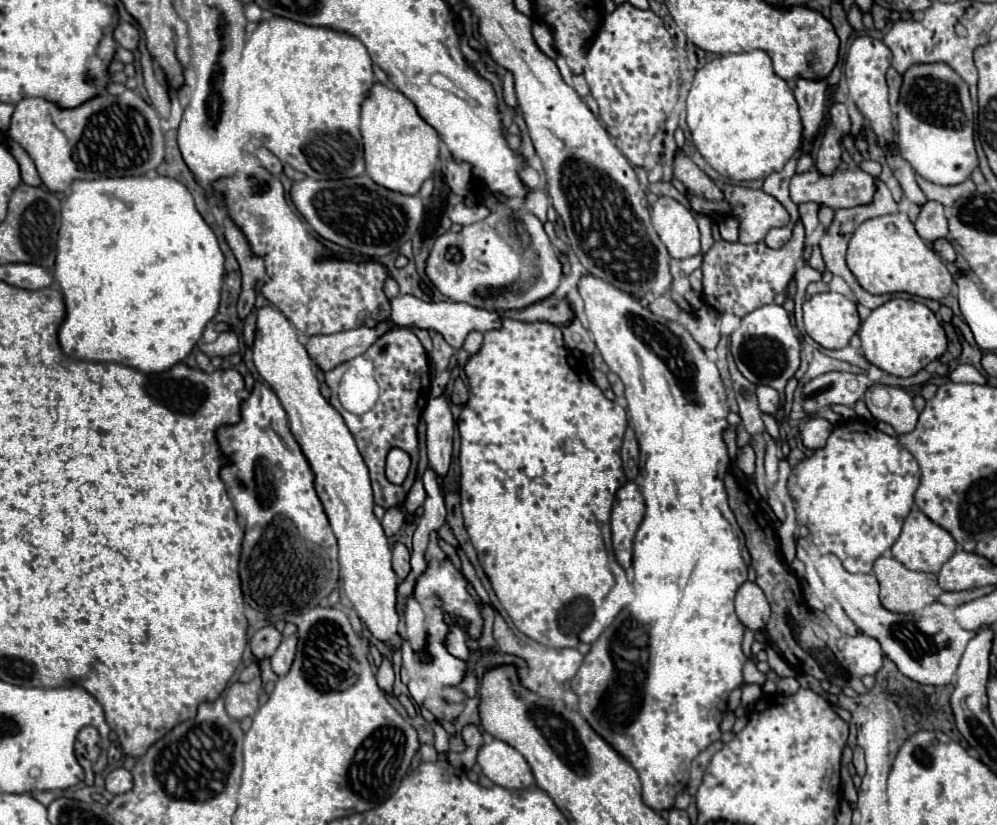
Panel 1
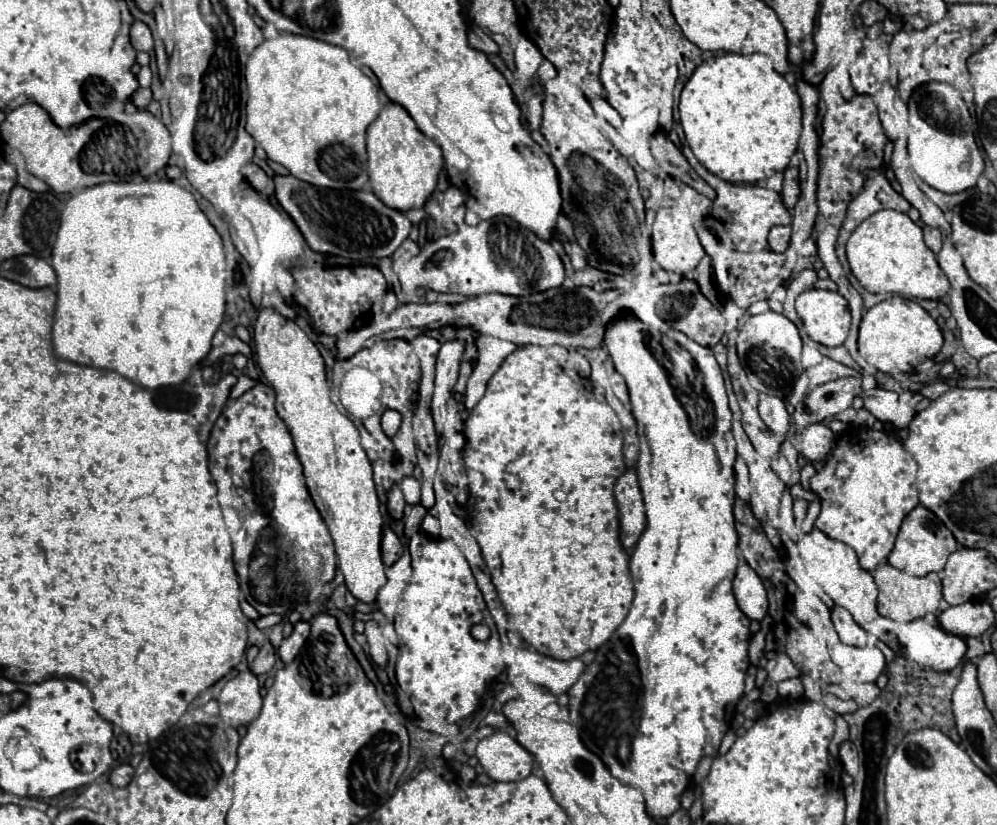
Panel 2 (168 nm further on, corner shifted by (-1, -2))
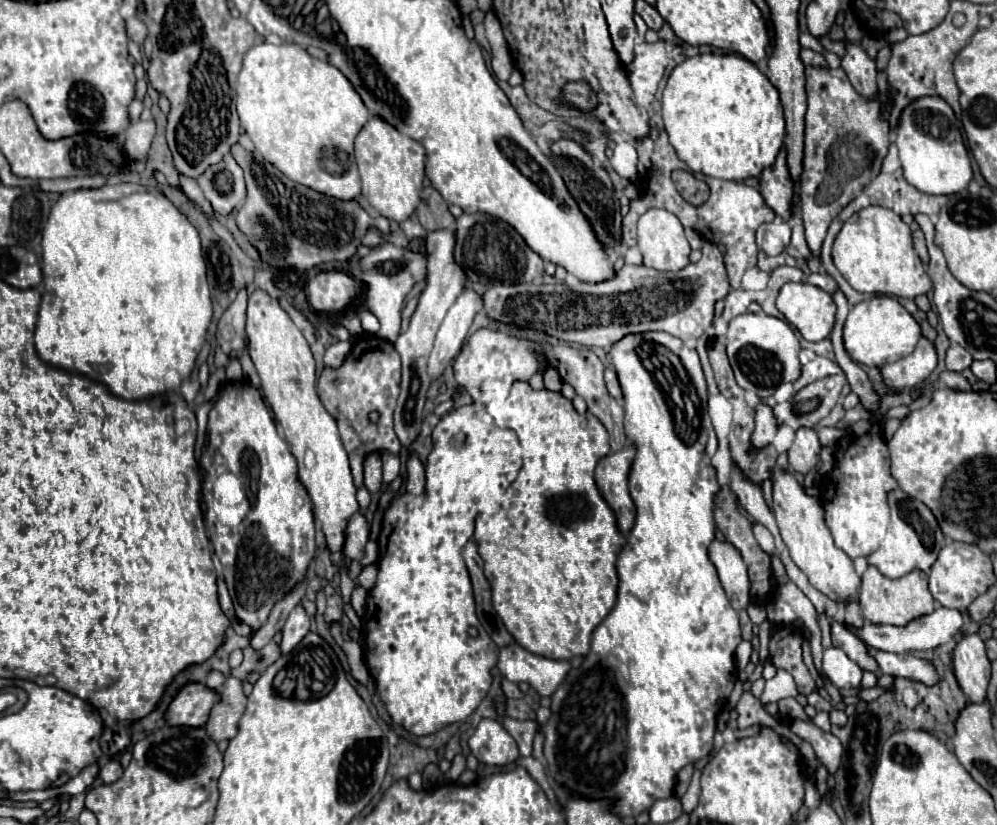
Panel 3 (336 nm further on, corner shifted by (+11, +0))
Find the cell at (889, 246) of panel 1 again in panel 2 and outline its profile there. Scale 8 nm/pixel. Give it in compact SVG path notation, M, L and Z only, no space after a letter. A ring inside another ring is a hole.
M885 209L865 219L847 241L847 259L859 283L871 293L897 293L917 299L941 299L951 289L951 283L947 283L947 275L943 275L943 269L937 263L937 255L923 243L921 227L917 227L905 213L899 211Z

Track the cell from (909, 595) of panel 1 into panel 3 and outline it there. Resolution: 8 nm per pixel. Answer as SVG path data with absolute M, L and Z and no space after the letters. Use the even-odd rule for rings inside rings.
M869 567L861 577L857 601L859 601L859 607L865 615L865 619L875 625L905 627L909 621L929 615L933 611L933 595L929 593L929 587L927 587L927 575L919 569L913 569L911 573L907 573L899 579L889 579L885 575L881 575L875 567Z

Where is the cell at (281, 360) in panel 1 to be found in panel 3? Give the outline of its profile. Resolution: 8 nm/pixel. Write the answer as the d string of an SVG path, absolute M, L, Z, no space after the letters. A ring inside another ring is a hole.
M255 289L249 297L247 347L261 377L261 393L269 401L277 421L281 423L285 441L291 445L291 453L297 459L299 477L309 491L315 515L323 523L323 533L327 537L331 557L337 565L341 565L343 525L347 525L347 517L359 511L349 459L337 433L335 419L327 413L317 397L315 361L305 337L281 309L279 301L269 297L263 289ZM307 451L315 455L315 465L311 467L305 465Z

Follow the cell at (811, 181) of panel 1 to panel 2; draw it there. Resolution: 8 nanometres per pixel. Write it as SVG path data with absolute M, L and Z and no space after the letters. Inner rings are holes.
M791 165L785 171L785 181L783 181L783 191L781 191L785 205L795 207L795 203L801 197L801 183L799 183L799 167Z

